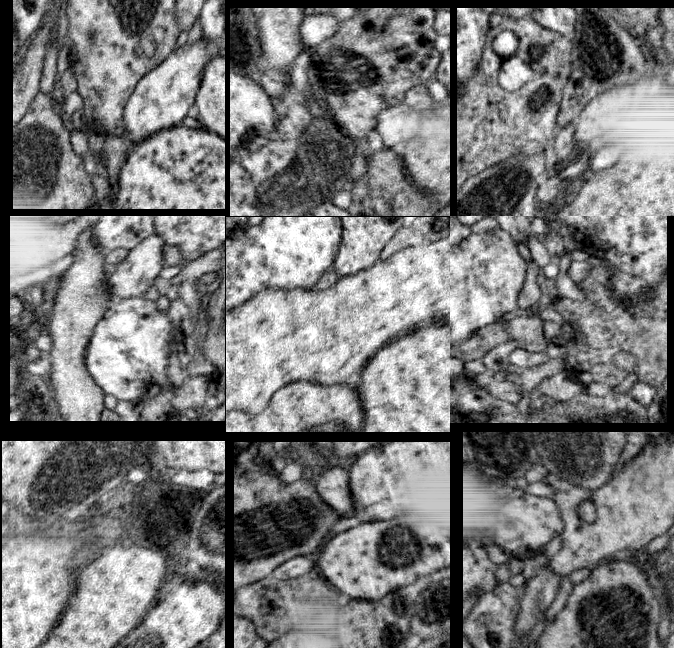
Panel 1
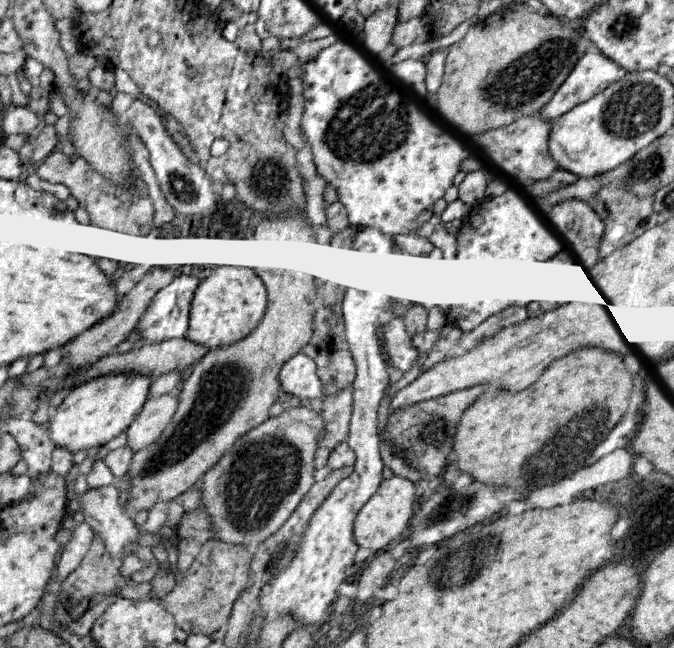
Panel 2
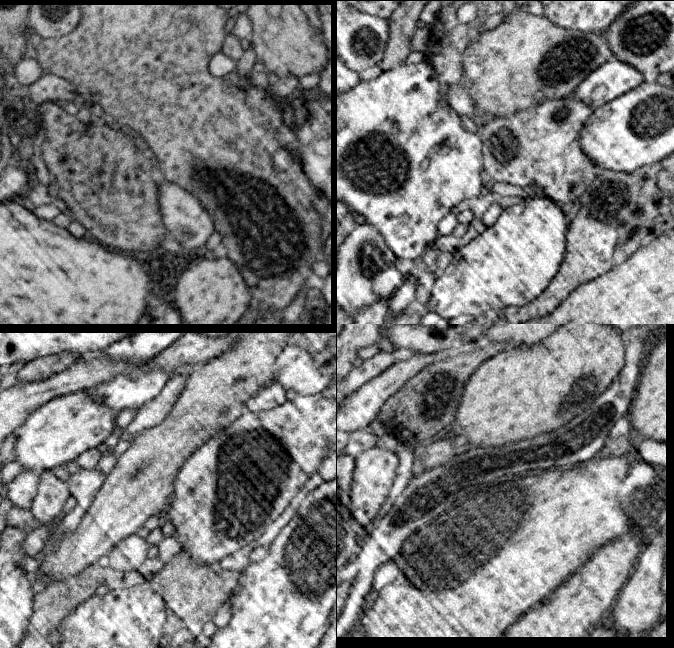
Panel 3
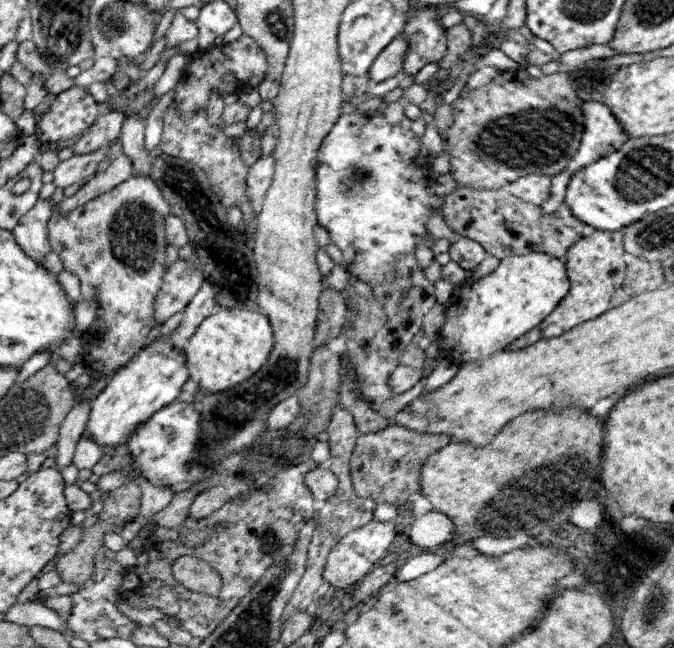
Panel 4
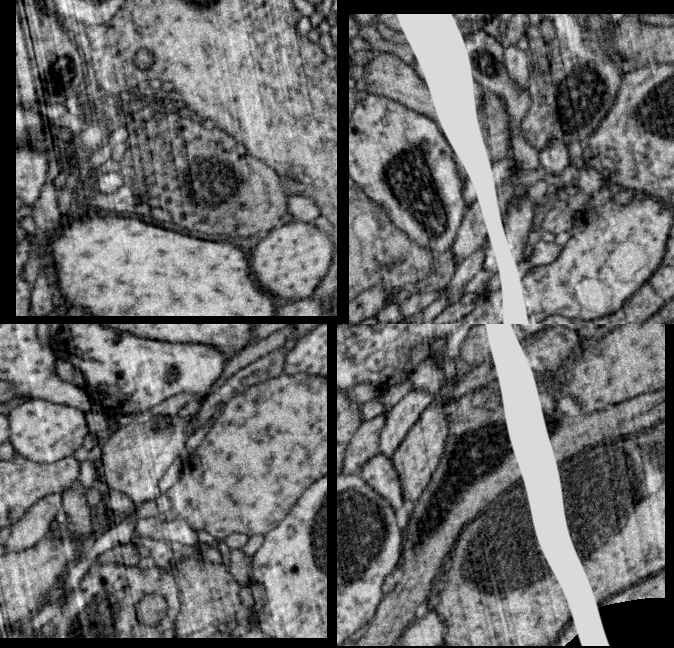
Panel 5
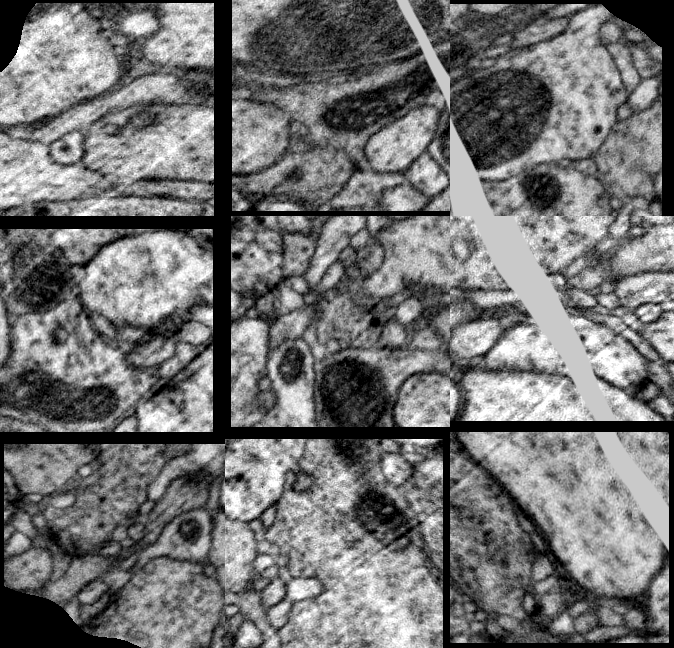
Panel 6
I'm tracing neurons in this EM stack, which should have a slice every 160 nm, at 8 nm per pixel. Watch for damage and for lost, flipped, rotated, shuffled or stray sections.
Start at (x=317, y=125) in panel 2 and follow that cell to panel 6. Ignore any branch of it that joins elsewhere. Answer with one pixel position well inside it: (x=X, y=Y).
(x=199, y=409)

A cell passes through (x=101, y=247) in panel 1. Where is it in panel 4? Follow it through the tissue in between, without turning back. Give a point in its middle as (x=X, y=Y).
(x=366, y=26)

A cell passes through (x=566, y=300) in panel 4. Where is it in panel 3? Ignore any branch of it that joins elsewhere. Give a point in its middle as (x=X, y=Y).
(x=589, y=245)

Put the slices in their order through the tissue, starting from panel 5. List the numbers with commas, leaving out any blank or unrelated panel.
5, 6, 3, 2, 4, 1

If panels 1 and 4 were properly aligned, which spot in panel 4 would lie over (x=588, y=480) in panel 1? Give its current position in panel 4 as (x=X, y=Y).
(x=134, y=73)

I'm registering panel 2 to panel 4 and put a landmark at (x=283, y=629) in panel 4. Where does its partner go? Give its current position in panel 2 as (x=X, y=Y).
(x=302, y=603)

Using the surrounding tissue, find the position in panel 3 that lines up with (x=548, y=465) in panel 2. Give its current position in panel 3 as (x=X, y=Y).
(x=532, y=443)

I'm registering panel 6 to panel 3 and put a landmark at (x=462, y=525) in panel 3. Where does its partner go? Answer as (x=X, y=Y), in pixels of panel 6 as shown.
(x=361, y=40)

